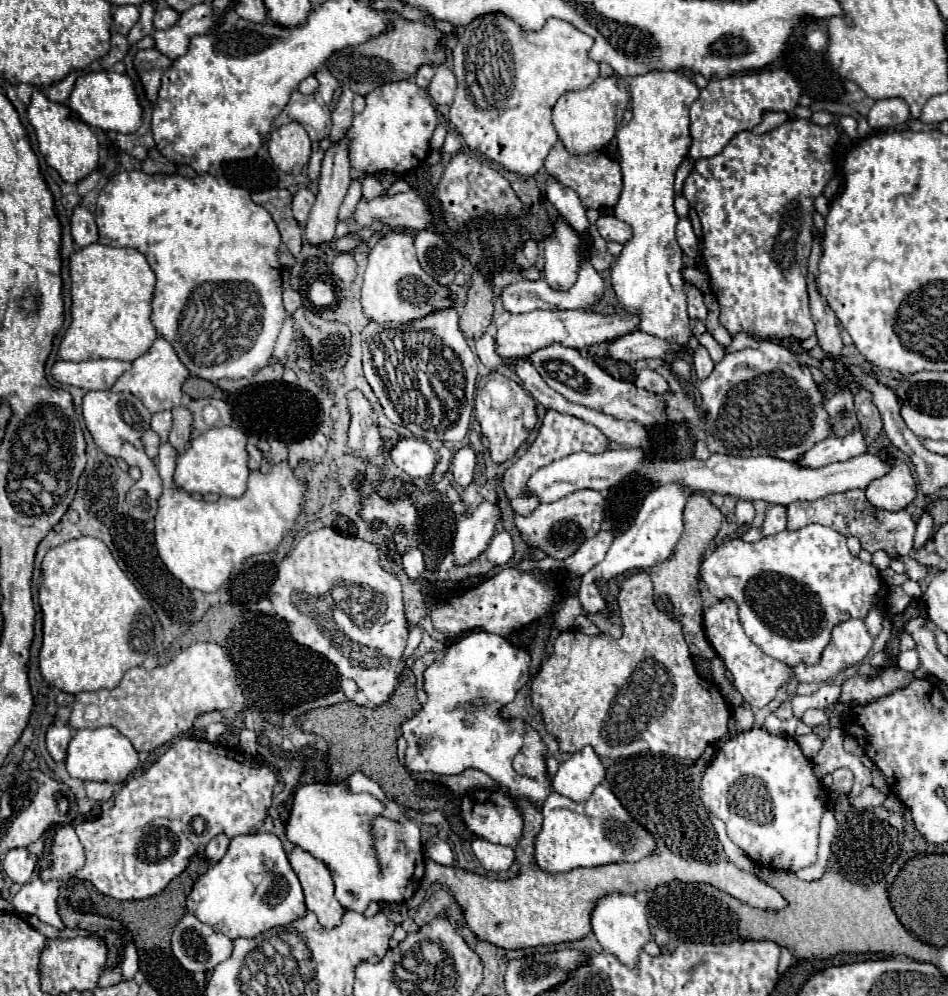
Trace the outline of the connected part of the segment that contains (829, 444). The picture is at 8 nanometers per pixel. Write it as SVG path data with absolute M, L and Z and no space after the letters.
M858 430L854 434L848 434L846 438L826 438L822 442L816 442L816 446L806 450L796 462L804 462L804 466L820 468L832 462L844 462L848 458L856 458L864 452L866 452L864 436Z

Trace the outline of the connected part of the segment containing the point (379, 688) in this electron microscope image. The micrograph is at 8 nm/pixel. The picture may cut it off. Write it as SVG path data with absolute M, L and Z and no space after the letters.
M322 528L306 534L296 544L292 554L288 554L278 564L278 574L268 590L274 612L282 620L286 620L292 638L298 644L330 660L338 668L338 672L346 678L352 678L358 684L358 688L366 694L366 698L376 706L384 704L392 696L390 688L396 688L398 684L396 666L402 658L408 638L400 582L394 574L384 572L378 562L380 552L376 544L358 540L354 536L342 536L334 528Z

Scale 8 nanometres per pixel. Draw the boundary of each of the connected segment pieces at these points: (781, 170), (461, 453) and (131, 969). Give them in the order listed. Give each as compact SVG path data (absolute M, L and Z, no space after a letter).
M790 118L766 134L740 132L728 146L712 156L694 162L686 182L684 198L698 212L702 222L706 268L712 292L720 304L720 322L734 336L738 332L754 332L756 336L796 336L806 340L814 334L814 322L808 308L806 274L812 248L812 214L814 200L834 176L832 152L838 140L834 124L818 126L812 120Z
M466 444L464 448L460 448L458 452L454 452L454 462L452 462L452 474L454 480L460 486L468 486L472 482L472 474L474 474L474 466L476 466L476 452L470 444Z
M126 942L126 954L122 960L122 978L132 980L138 970L138 956L136 956L136 946L132 942Z

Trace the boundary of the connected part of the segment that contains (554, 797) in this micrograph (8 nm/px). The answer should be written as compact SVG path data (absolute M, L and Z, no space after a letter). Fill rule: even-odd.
M604 784L596 786L586 802L574 802L552 792L542 806L542 832L536 836L536 864L550 872L568 872L580 866L610 862L636 862L656 850L652 836L624 810L620 800Z

